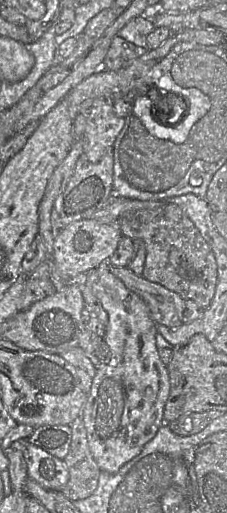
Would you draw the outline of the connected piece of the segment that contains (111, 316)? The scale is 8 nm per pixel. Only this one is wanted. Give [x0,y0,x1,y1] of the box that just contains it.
[80,261,170,473]

